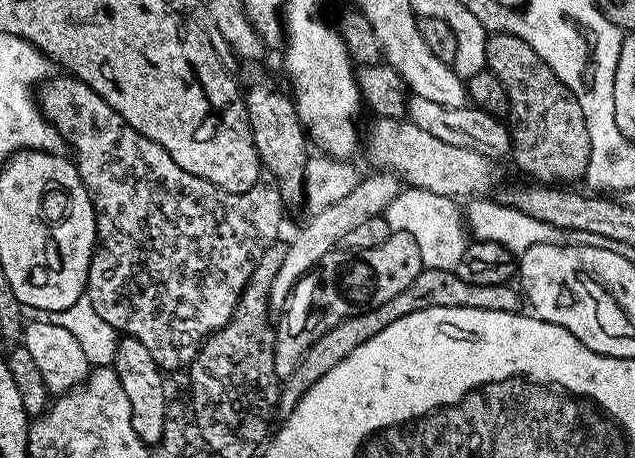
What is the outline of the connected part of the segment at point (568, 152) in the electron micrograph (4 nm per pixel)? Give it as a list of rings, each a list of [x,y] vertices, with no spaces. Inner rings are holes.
[[[491,33],[486,38],[486,68],[504,83],[510,100],[508,128],[512,142],[512,158],[530,177],[542,183],[581,182],[586,176],[590,158],[588,127],[584,123],[584,111],[560,83],[560,79],[520,39],[511,33]]]

